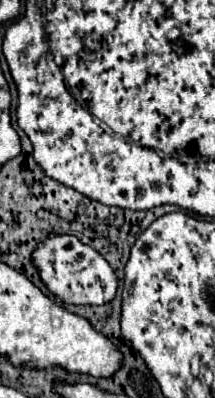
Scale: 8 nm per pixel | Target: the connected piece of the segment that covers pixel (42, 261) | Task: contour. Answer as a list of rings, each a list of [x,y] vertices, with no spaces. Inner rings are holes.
[[[49,232],[47,240],[39,242],[39,246],[33,250],[31,260],[47,290],[57,296],[63,304],[103,305],[111,302],[116,296],[117,276],[109,262],[97,250],[83,244],[71,234]]]

